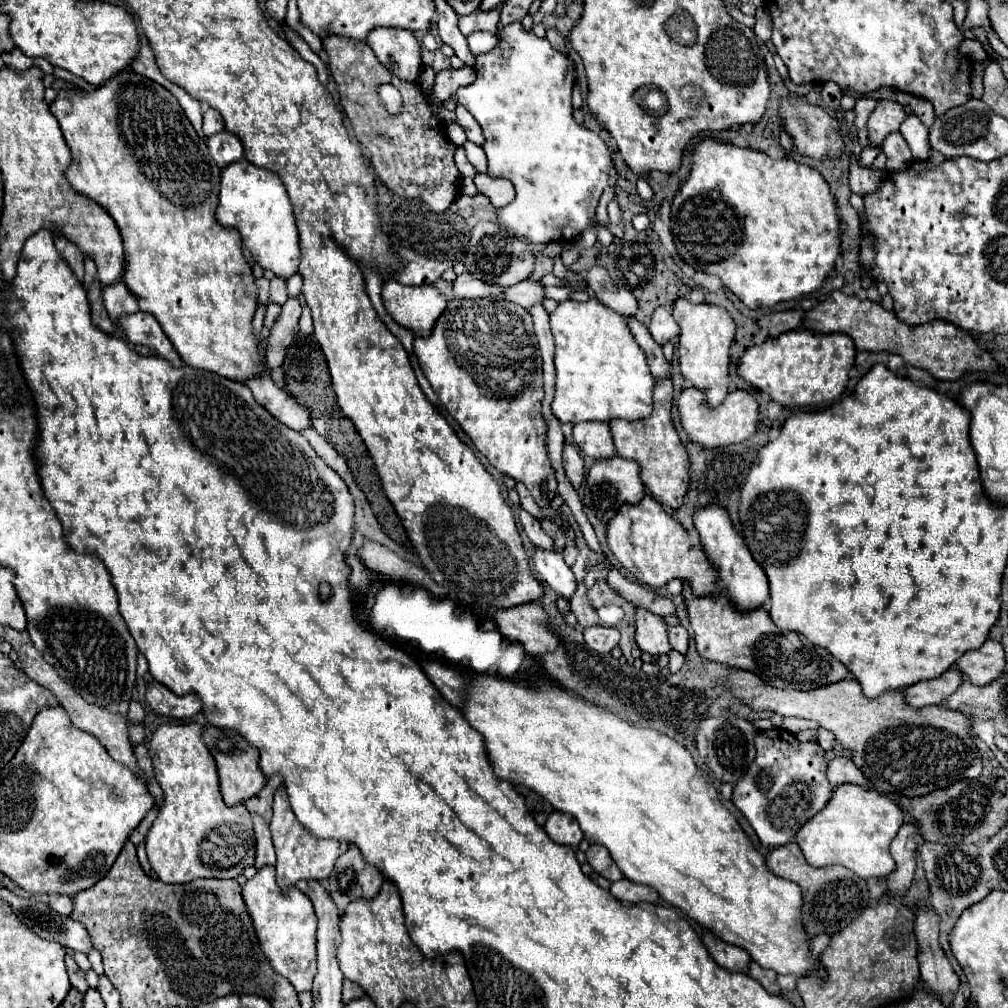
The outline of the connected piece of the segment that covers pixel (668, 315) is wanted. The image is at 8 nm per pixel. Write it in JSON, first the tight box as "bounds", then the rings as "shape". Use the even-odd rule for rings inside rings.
{"bounds":[648,306,680,344],"shape":[[[660,306],[656,308],[656,312],[652,314],[652,322],[648,326],[652,338],[658,344],[666,344],[666,342],[676,342],[678,334],[680,334],[680,326],[672,316],[672,308],[670,306]]]}

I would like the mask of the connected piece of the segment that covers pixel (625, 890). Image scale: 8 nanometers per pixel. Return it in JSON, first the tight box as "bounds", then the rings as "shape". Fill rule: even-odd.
{"bounds":[610,878,660,904],"shape":[[[626,878],[614,882],[610,886],[610,894],[616,896],[618,900],[630,902],[630,904],[638,904],[638,902],[652,902],[652,904],[656,904],[660,900],[660,896],[658,896],[658,892],[654,888],[642,886],[642,884],[634,884],[634,882],[626,880]]]}

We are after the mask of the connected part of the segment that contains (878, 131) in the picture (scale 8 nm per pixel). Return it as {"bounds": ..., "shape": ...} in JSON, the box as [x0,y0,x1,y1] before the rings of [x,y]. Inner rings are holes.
{"bounds":[868,100,906,146],"shape":[[[880,100],[872,116],[868,118],[868,144],[880,146],[888,134],[898,132],[904,118],[906,118],[906,112],[898,102]]]}

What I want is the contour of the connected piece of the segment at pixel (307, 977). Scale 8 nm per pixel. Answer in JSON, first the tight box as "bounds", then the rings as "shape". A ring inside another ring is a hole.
{"bounds":[244,866,316,992],"shape":[[[274,866],[260,868],[254,878],[244,884],[244,902],[254,920],[254,928],[262,946],[262,952],[270,960],[272,968],[280,972],[296,992],[312,990],[312,980],[316,976],[316,914],[314,906],[304,892],[298,888],[282,890],[276,884]]]}

